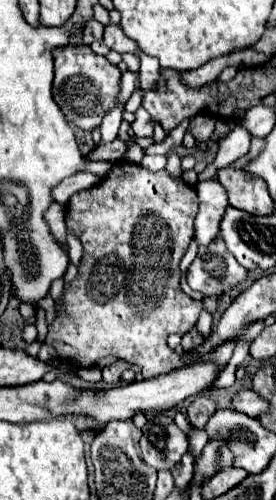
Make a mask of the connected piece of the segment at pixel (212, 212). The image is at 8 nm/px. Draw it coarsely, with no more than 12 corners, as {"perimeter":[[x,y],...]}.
{"perimeter":[[216,179],[196,185],[200,211],[194,241],[206,247],[218,235],[228,197]]}

